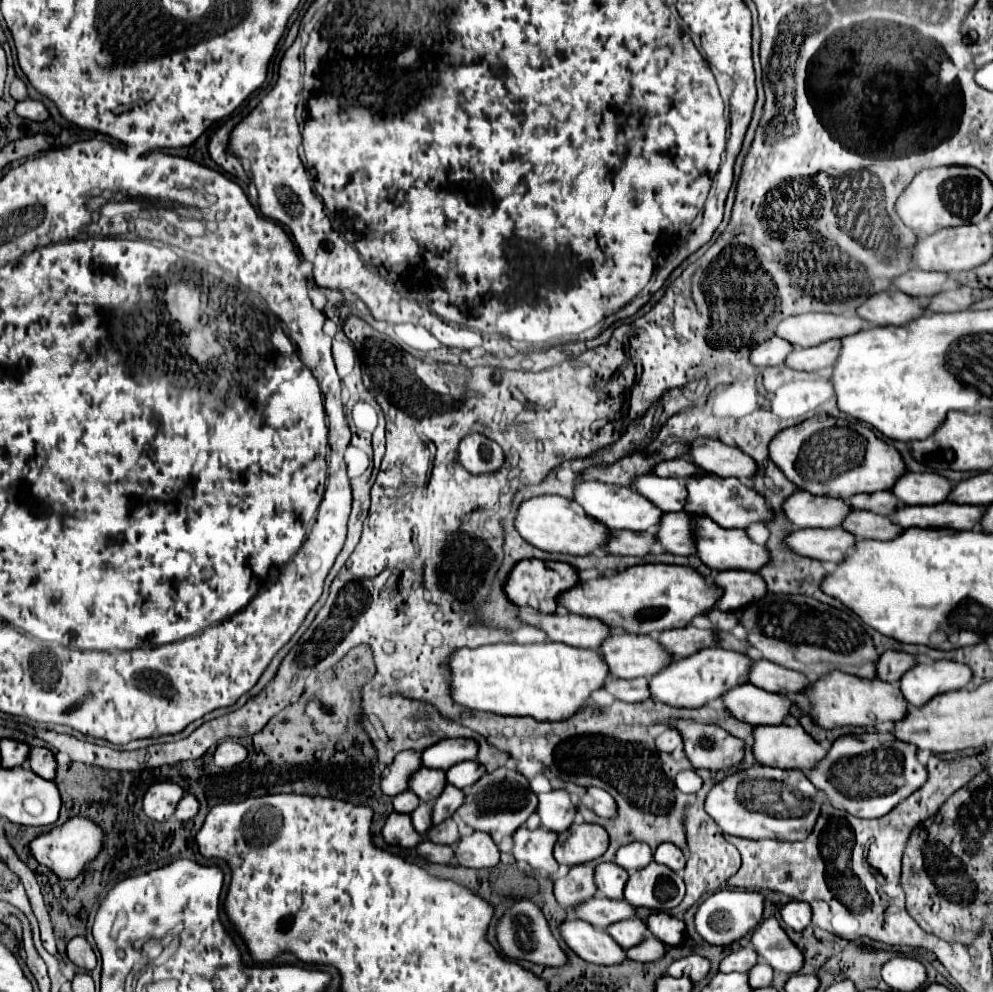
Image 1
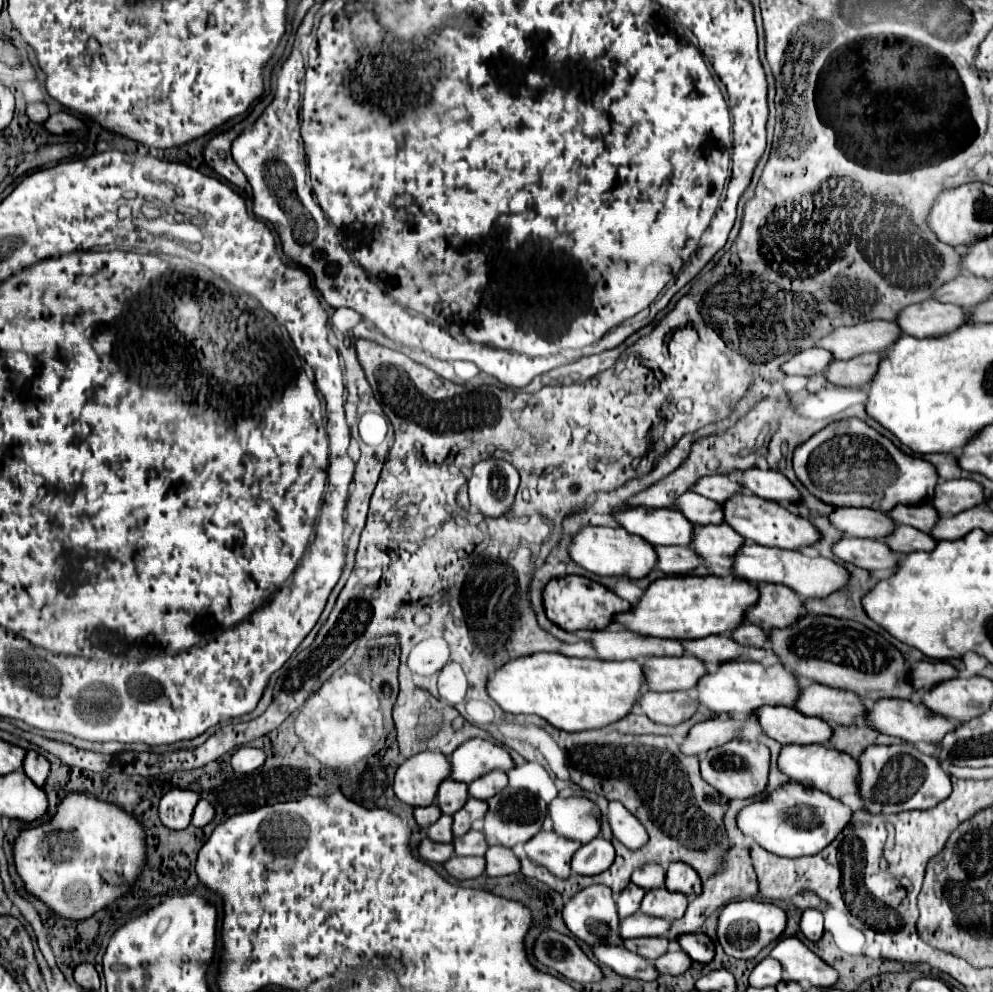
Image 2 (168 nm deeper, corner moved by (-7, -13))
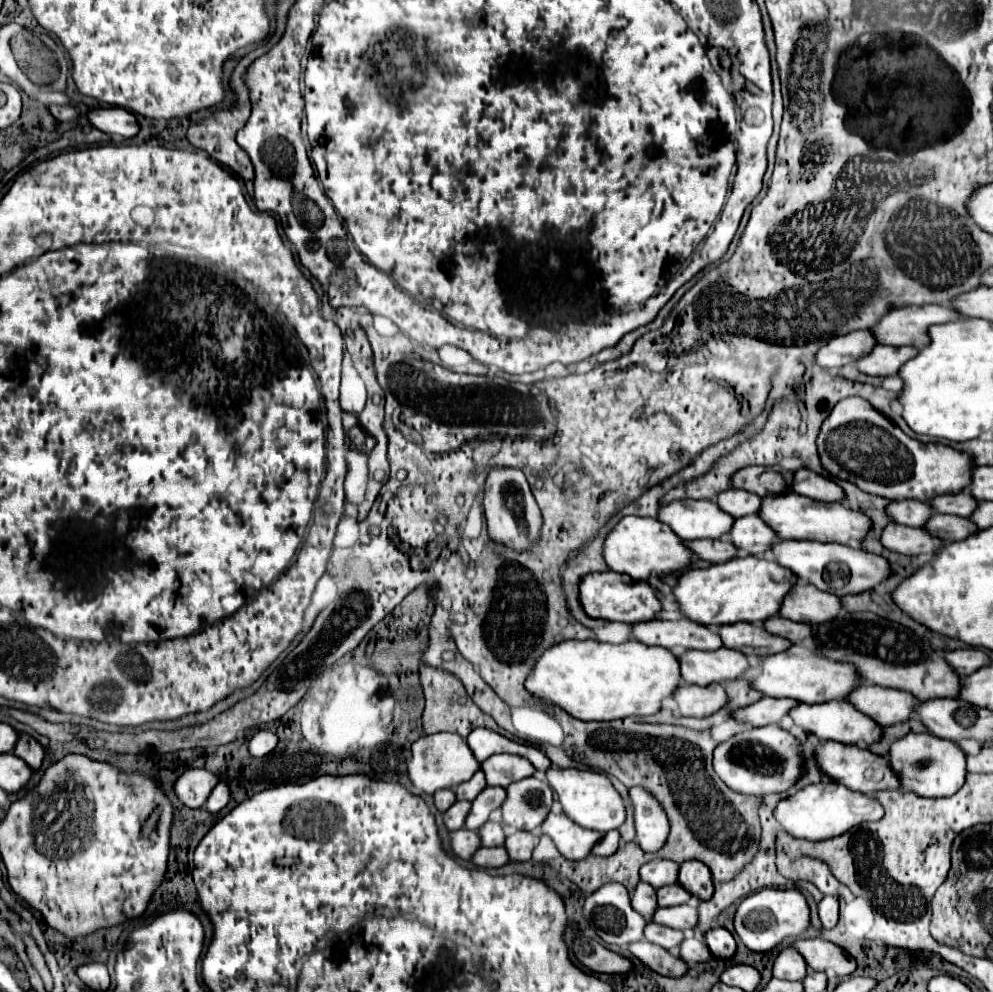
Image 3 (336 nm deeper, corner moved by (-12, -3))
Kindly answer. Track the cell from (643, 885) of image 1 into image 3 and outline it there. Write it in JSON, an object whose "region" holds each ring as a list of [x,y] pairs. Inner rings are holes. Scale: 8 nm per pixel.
{"region":[[[680,884],[658,888],[658,906],[678,906],[678,904],[686,904],[690,898],[692,894],[688,894]]]}

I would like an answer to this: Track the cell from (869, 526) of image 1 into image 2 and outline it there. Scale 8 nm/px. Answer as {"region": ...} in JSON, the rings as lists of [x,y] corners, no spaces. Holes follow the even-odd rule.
{"region":[[[897,526],[897,530],[885,538],[885,544],[893,550],[893,552],[901,552],[901,554],[911,554],[917,550],[931,550],[935,548],[937,540],[931,540],[931,534],[921,532],[917,528],[911,526]]]}

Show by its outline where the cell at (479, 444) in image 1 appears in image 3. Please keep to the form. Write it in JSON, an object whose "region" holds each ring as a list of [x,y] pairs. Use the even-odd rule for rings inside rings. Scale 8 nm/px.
{"region":[[[508,466],[490,468],[484,482],[482,506],[484,506],[484,516],[488,522],[488,534],[496,542],[512,546],[516,550],[524,550],[532,542],[536,542],[536,538],[540,536],[540,522],[542,522],[540,510],[530,492],[526,476],[520,468],[508,468]]]}

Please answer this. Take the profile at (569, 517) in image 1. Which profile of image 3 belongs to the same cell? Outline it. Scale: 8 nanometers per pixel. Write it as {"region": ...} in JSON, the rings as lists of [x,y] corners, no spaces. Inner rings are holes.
{"region":[[[624,516],[616,528],[612,528],[604,538],[604,560],[610,570],[628,574],[634,580],[648,580],[650,576],[672,574],[690,564],[692,556],[684,550],[684,544],[668,526],[656,522],[656,518]]]}

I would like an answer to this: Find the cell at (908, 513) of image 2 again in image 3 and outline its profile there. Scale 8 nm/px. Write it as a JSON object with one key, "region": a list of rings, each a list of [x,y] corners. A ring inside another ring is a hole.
{"region":[[[964,492],[942,494],[942,496],[932,498],[930,506],[940,514],[954,514],[954,516],[968,518],[968,514],[972,514],[972,510],[976,508],[976,500],[968,498],[968,494],[964,494]]]}

